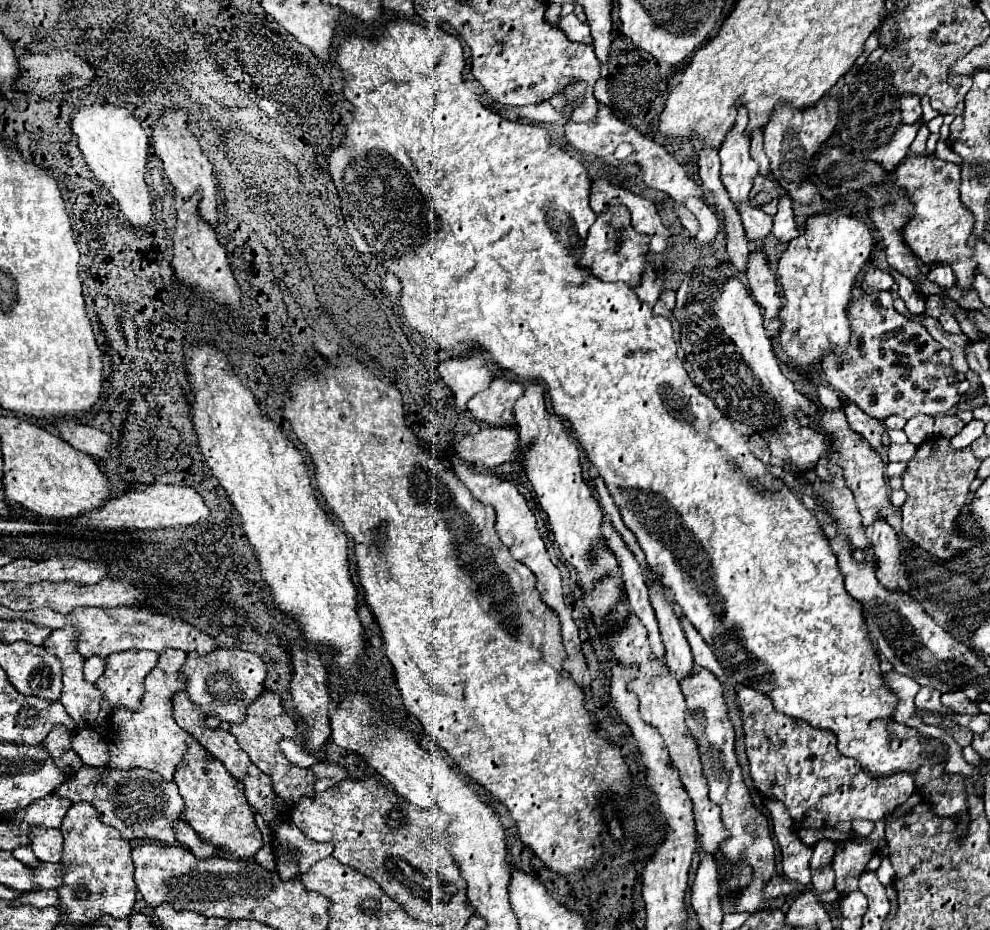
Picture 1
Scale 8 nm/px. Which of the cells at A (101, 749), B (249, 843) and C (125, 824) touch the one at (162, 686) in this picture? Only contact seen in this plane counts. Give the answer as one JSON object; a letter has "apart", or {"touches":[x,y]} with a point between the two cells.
{"A":{"touches":[108,751]},"B":{"touches":[182,757]},"C":{"touches":[142,768]}}

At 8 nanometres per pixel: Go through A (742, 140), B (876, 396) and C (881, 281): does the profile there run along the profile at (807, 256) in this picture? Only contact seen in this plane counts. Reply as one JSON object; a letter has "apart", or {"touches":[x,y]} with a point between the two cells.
{"A":"apart","B":{"touches":[849,338]},"C":{"touches":[864,269]}}

